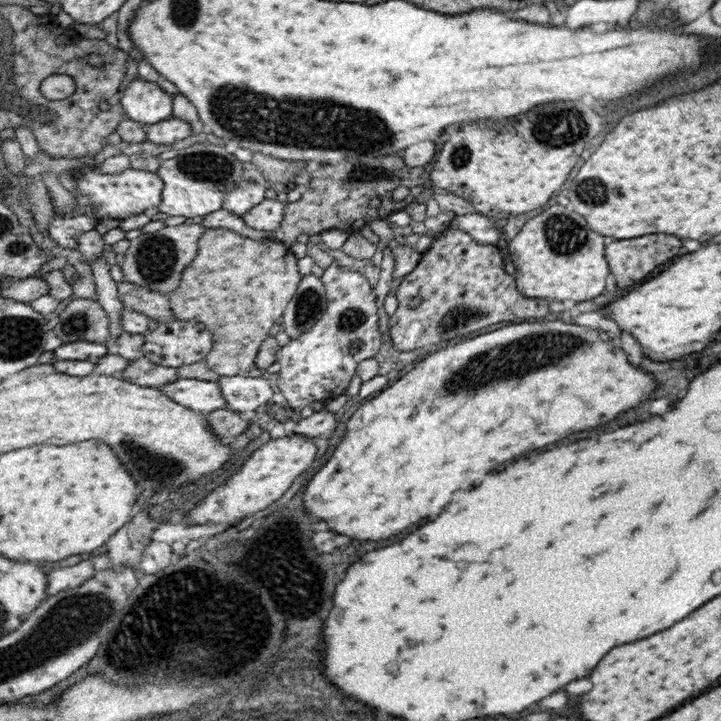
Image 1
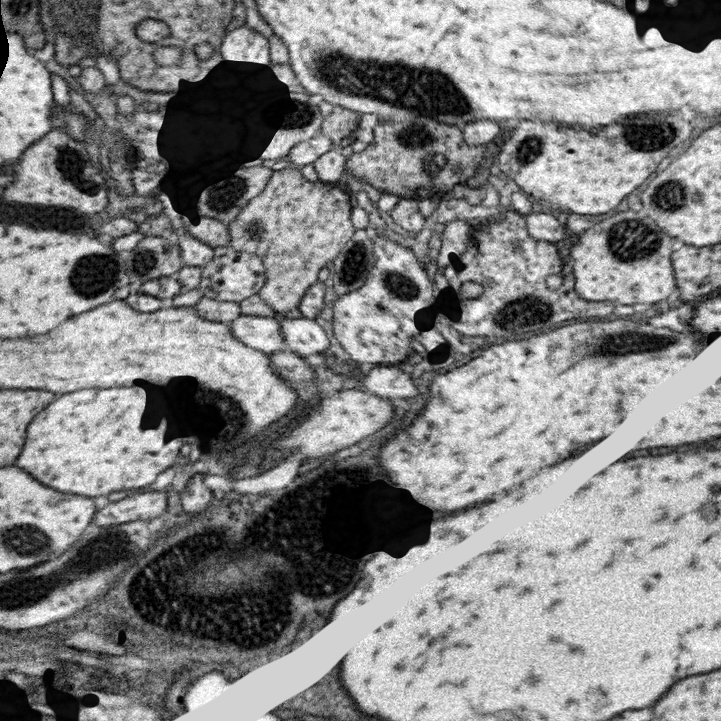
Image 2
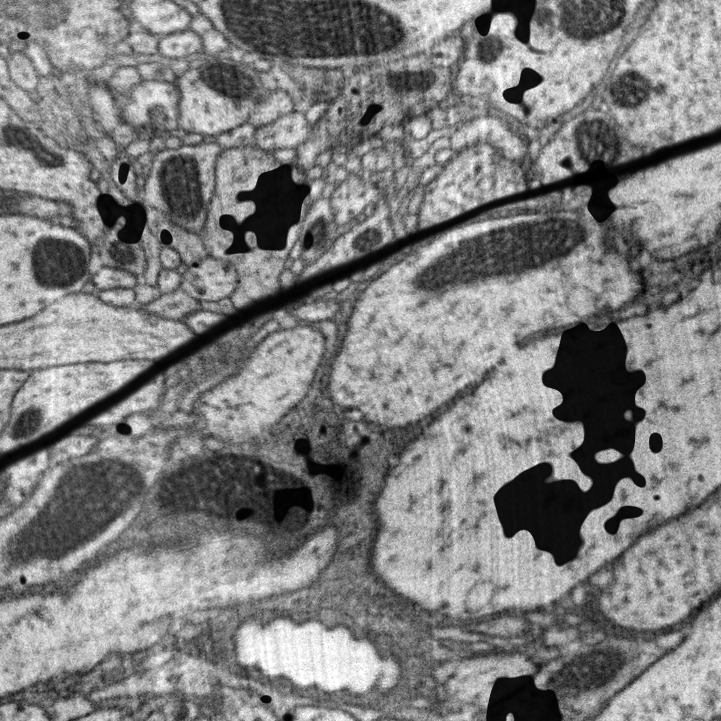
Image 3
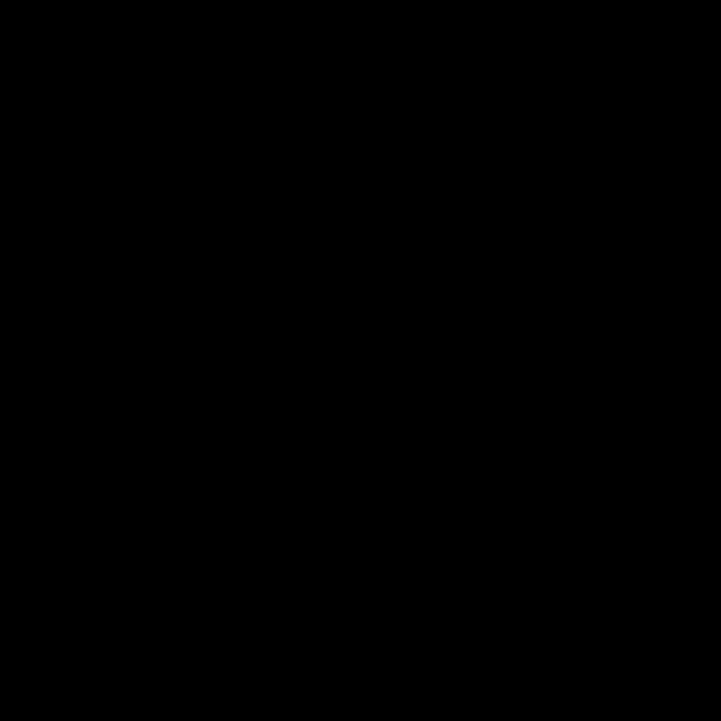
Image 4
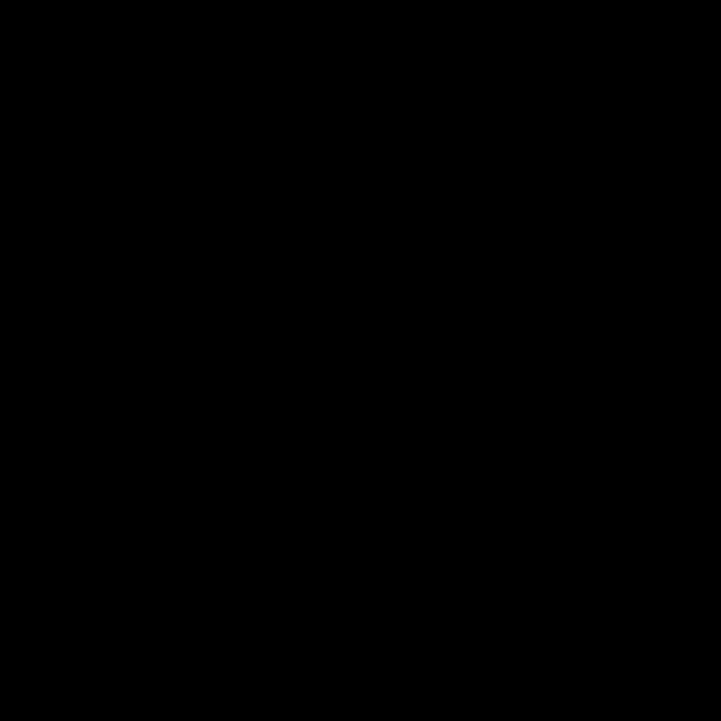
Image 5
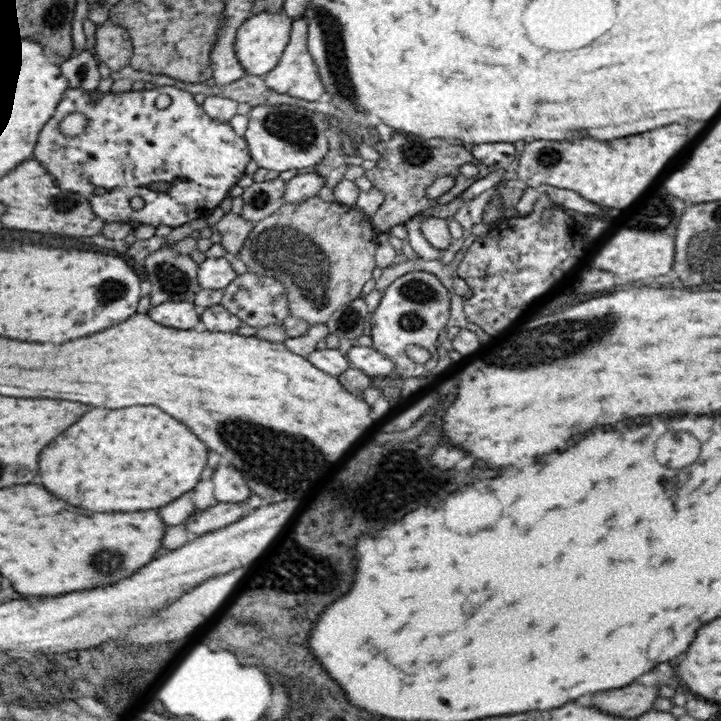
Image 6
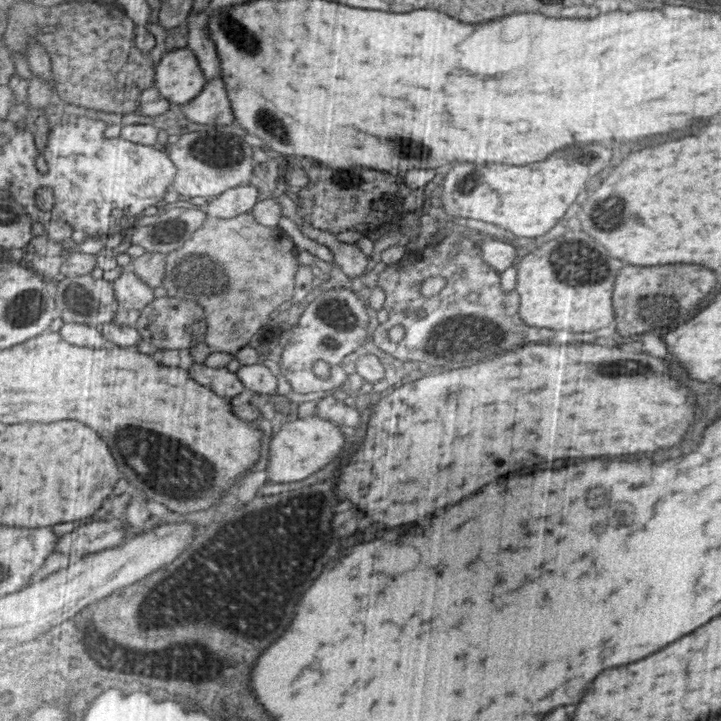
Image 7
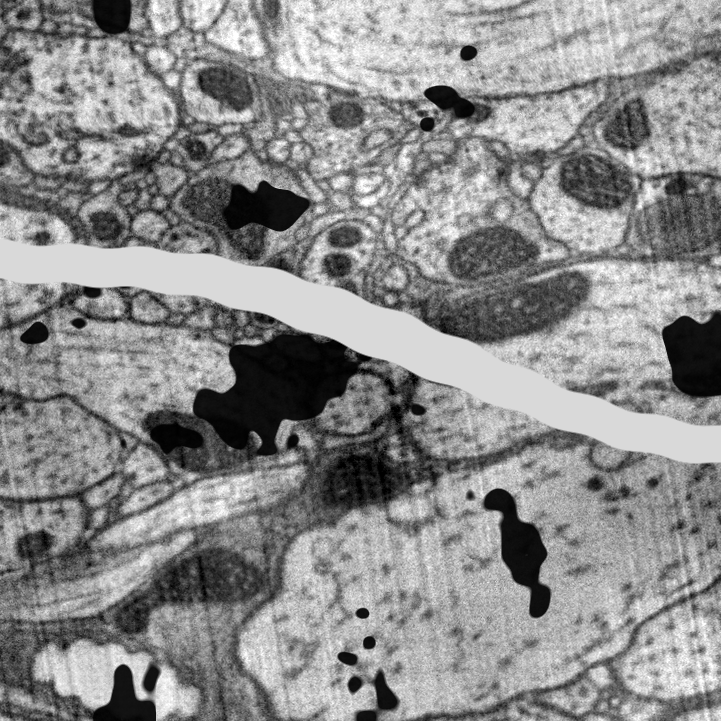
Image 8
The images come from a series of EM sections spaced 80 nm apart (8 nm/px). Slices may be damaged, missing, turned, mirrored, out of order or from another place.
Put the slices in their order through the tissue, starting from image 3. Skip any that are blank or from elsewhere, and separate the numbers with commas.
3, 1, 2, 7, 6, 8

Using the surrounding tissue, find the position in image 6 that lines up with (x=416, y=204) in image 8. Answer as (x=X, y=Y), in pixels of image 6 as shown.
(x=483, y=260)

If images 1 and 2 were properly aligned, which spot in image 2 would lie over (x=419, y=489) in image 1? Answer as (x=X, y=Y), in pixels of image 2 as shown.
(x=499, y=466)

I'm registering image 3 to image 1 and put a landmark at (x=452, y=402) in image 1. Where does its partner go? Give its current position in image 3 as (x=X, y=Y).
(x=471, y=276)

